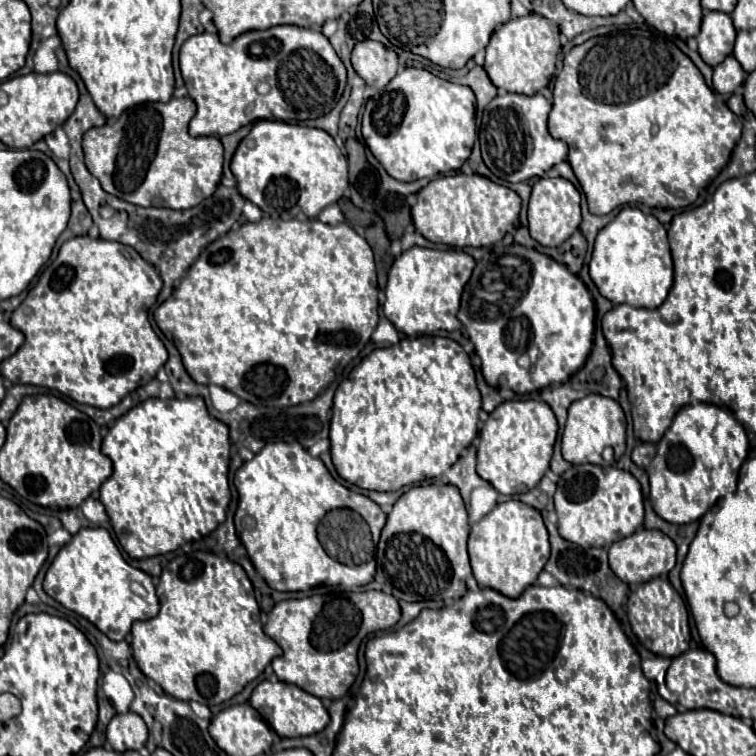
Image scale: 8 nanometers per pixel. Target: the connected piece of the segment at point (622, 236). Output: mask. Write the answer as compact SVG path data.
M624 207L598 231L588 269L598 291L612 305L626 303L632 307L656 309L668 297L674 273L666 229L656 217L642 213L638 207Z

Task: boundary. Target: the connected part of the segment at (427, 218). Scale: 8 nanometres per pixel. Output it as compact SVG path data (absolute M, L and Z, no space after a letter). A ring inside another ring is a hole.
M446 175L430 181L418 191L412 221L420 235L432 243L450 247L488 247L500 241L518 223L520 197L508 187L496 185L482 175Z

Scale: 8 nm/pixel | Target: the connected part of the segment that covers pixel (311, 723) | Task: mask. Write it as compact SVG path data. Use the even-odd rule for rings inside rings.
M260 681L256 685L256 689L252 691L250 697L250 705L260 713L260 717L264 717L264 721L280 735L280 737L304 737L304 735L314 735L318 731L322 731L328 721L330 715L324 709L322 701L306 691L302 691L296 685L290 683L282 683L282 681Z

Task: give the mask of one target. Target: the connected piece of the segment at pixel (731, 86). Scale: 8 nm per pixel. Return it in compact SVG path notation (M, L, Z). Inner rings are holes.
M728 55L720 65L714 67L712 87L714 87L714 91L718 91L722 95L730 95L744 83L744 77L746 77L746 73L740 67L740 63L732 55Z

